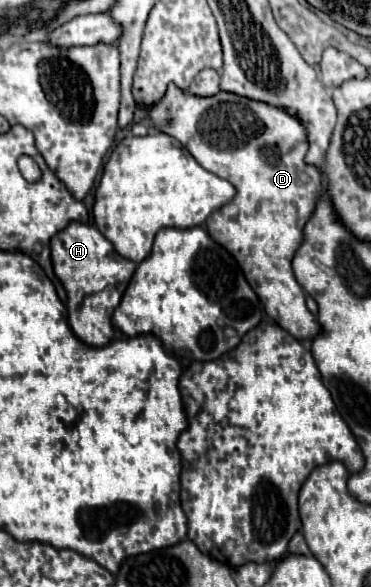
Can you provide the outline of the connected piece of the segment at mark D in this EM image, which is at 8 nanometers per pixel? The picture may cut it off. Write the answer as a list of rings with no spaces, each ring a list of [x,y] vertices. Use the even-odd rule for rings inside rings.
[[[170,83],[166,95],[148,109],[148,119],[154,129],[178,139],[206,171],[226,179],[236,187],[234,199],[206,219],[206,229],[210,231],[210,237],[214,241],[236,255],[244,269],[246,281],[262,299],[268,317],[296,339],[312,339],[320,331],[320,327],[308,311],[304,291],[294,279],[290,267],[294,251],[302,241],[302,227],[312,215],[316,199],[322,193],[318,169],[304,163],[308,141],[302,123],[282,109],[268,107],[260,101],[252,101],[226,91],[220,91],[214,97],[196,97],[188,91],[182,91],[174,83]]]

